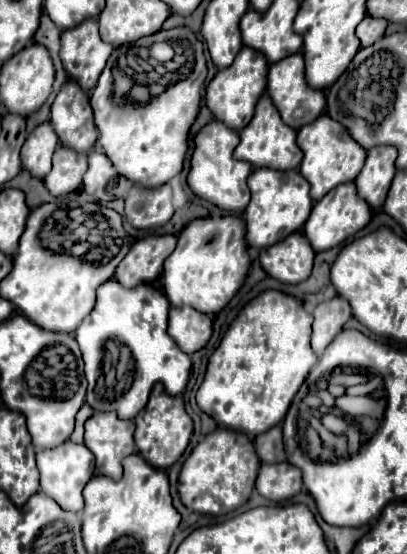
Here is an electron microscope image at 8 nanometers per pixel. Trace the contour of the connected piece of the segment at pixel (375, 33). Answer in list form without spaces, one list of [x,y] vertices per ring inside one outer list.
[[[365,16],[357,26],[357,36],[361,40],[361,46],[363,48],[371,46],[375,40],[379,40],[385,34],[385,28],[387,28],[387,20]]]

